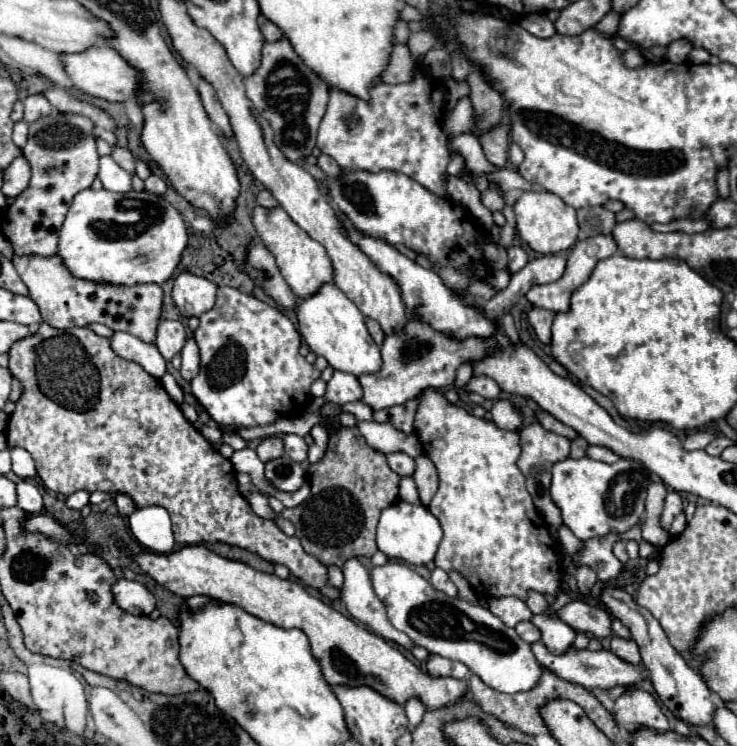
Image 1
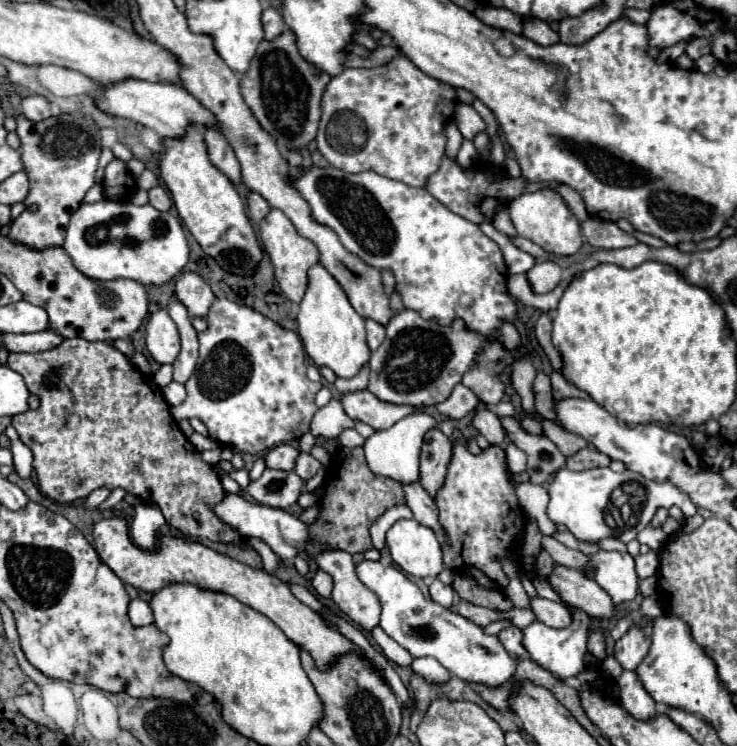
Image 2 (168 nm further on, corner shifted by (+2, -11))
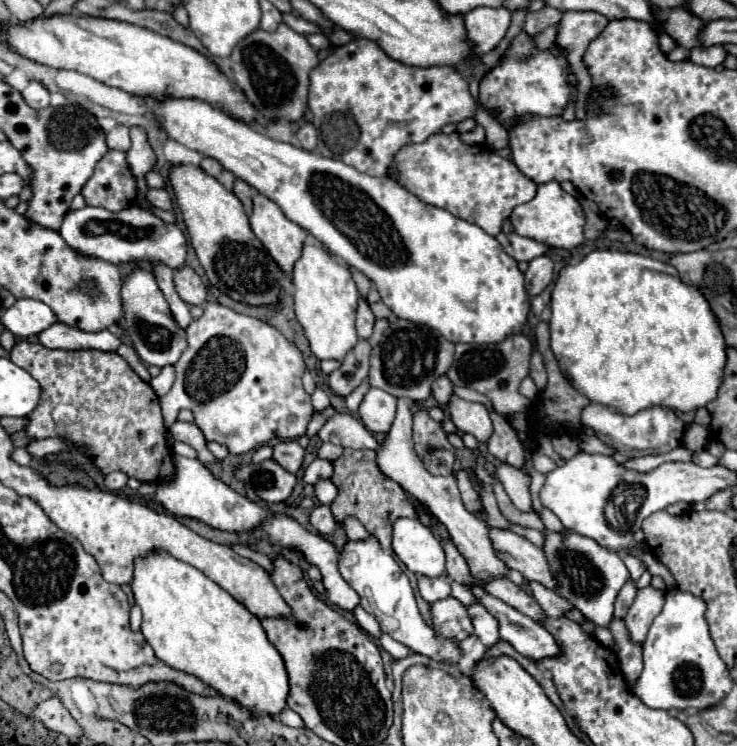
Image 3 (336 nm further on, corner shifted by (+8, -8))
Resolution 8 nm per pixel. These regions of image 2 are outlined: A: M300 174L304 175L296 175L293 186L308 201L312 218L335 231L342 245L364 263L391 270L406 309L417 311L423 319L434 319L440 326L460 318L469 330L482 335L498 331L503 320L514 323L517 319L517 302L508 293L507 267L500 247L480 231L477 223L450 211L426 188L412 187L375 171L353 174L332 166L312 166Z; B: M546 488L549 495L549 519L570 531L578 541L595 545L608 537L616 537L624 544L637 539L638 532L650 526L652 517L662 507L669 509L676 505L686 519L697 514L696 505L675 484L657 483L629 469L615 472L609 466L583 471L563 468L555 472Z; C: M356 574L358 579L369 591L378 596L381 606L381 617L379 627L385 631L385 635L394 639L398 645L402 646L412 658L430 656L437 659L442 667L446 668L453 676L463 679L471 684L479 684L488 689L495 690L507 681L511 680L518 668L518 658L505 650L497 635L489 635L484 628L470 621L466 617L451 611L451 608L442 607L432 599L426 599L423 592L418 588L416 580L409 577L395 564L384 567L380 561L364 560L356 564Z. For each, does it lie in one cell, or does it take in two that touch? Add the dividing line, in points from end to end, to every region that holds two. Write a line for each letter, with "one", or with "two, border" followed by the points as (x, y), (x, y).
A: one
B: one
C: one

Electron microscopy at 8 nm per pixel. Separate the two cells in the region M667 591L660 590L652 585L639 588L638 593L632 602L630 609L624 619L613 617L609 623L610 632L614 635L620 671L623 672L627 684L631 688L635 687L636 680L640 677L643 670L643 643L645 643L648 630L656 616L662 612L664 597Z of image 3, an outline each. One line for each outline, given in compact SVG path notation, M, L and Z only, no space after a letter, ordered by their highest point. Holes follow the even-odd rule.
M652 585L639 588L624 618L633 642L645 643L650 625L662 612L666 592Z
M613 617L609 629L614 635L620 671L623 672L627 684L634 688L643 670L643 643L633 642L624 619Z

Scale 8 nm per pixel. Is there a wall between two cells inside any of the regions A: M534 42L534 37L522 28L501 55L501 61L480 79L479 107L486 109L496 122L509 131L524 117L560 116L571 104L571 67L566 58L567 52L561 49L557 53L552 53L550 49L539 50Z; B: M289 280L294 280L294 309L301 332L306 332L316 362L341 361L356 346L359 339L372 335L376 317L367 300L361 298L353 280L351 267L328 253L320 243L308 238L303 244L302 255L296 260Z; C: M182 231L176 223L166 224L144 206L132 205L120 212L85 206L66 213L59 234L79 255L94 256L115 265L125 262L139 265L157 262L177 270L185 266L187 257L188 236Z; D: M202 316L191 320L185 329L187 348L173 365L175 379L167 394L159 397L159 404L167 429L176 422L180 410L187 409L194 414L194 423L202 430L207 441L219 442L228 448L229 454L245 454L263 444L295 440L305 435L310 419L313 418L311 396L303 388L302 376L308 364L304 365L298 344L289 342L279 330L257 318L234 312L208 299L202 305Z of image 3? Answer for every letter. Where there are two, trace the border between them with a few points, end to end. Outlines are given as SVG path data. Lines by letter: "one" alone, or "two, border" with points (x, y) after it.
A: one
B: two, border (360, 297), (357, 300), (354, 319), (354, 327), (359, 338)
C: one
D: one

